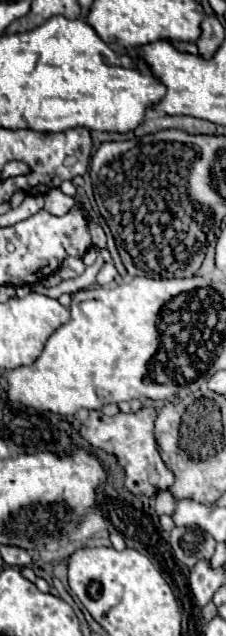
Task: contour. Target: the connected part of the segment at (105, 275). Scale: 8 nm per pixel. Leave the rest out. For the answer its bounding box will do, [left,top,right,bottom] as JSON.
[96,265,116,287]

